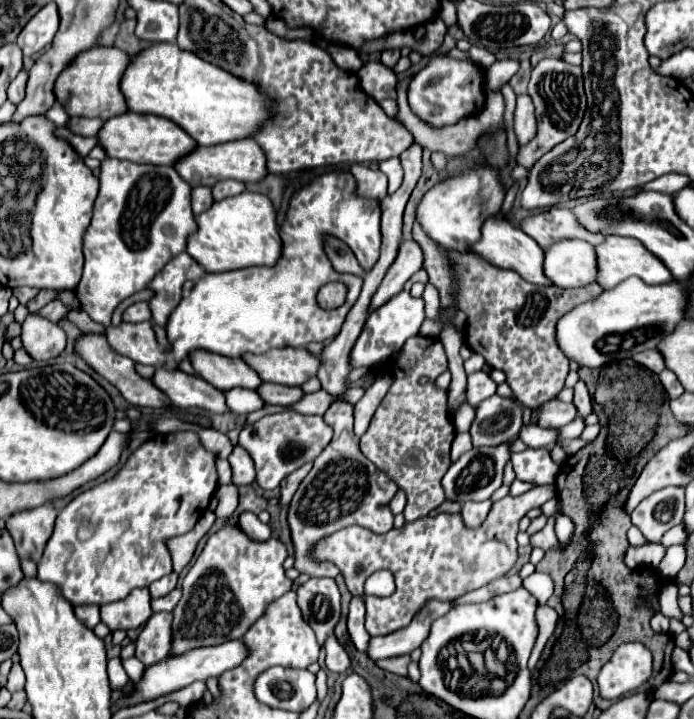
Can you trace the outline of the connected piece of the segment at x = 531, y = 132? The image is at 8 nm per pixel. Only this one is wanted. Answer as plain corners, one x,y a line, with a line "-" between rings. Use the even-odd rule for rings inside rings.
518,95
518,105
514,113
514,131
518,135
520,145
532,141
536,135
536,117
534,117
534,105
528,95

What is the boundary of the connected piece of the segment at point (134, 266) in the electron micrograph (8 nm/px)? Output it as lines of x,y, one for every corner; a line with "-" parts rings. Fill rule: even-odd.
104,159
100,173
100,193
94,203
94,215
88,231
84,233
84,273
74,289
80,307
104,327
110,325
110,317
120,301
148,287
168,261
186,251
188,235
196,231
196,215
192,213
192,187
178,177
174,167
138,165
122,159

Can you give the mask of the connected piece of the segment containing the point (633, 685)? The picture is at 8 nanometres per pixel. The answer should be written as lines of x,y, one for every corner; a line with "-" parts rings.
632,641
620,645
612,659
600,669
598,687
604,699
620,699
638,689
652,673
652,653
646,645

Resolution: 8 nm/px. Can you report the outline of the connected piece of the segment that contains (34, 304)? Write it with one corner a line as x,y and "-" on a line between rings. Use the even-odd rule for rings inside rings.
42,289
32,301
28,301
28,309
30,309
30,313
34,313
34,311
38,311
38,309
42,309
48,301
52,301
52,299
56,299
58,295
60,295
62,291
52,291
52,289

